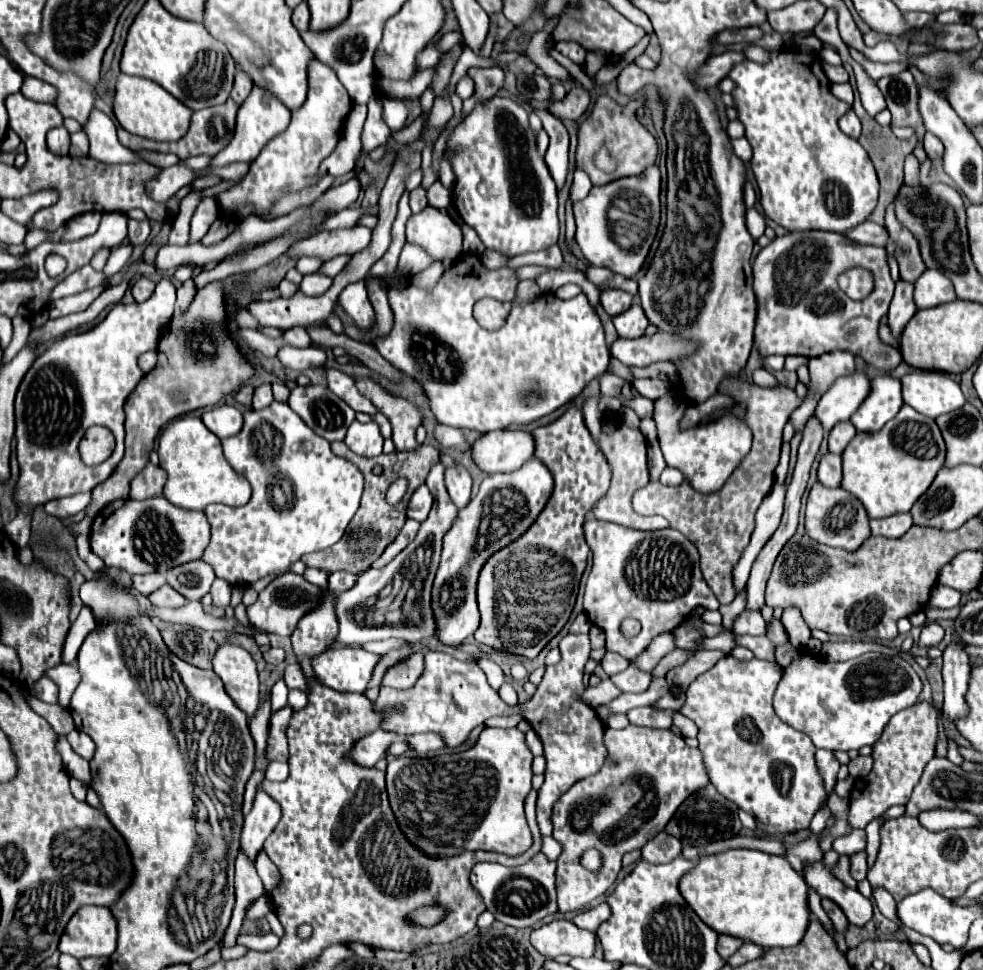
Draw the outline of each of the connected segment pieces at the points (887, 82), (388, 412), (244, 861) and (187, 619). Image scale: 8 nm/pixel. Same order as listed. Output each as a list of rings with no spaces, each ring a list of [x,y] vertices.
[[[906,70],[896,76],[886,76],[878,80],[878,86],[888,102],[888,110],[892,112],[892,122],[898,126],[912,126],[916,136],[924,136],[924,124],[918,110],[920,90],[914,82],[914,76]]]
[[[354,374],[356,388],[382,412],[392,426],[392,442],[396,450],[414,450],[416,444],[416,428],[422,424],[422,414],[420,410],[398,396],[388,394],[376,380],[370,376],[358,376]]]
[[[240,852],[236,858],[236,906],[234,906],[230,926],[224,934],[224,948],[230,948],[236,944],[242,920],[246,916],[246,906],[250,904],[250,900],[260,898],[264,892],[266,890],[260,882],[260,876],[256,874],[254,864],[248,862],[248,858]]]
[[[188,602],[186,606],[181,608],[150,608],[144,610],[146,616],[150,618],[160,618],[167,622],[190,624],[190,626],[198,626],[204,630],[224,630],[224,632],[236,632],[236,634],[246,634],[246,636],[256,636],[256,634],[268,634],[266,630],[260,628],[250,628],[240,624],[236,618],[212,618],[208,614],[204,614],[202,604],[200,602]]]

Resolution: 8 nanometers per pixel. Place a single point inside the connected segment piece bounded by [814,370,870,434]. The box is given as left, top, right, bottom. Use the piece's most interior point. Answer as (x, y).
(848, 392)

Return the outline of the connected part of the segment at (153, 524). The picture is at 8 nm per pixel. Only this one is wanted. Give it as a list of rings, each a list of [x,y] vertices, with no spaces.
[[[164,496],[148,498],[148,500],[116,500],[108,504],[92,522],[90,532],[90,544],[92,552],[104,560],[108,568],[118,568],[128,574],[148,574],[148,572],[168,572],[174,566],[192,562],[202,558],[202,552],[206,550],[210,542],[210,524],[206,520],[204,512],[196,510],[184,510],[168,502]]]

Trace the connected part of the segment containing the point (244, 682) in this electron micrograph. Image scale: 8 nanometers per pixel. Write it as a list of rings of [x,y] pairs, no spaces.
[[[224,642],[218,646],[212,664],[236,706],[248,716],[254,716],[258,708],[258,672],[252,656],[244,648]]]

